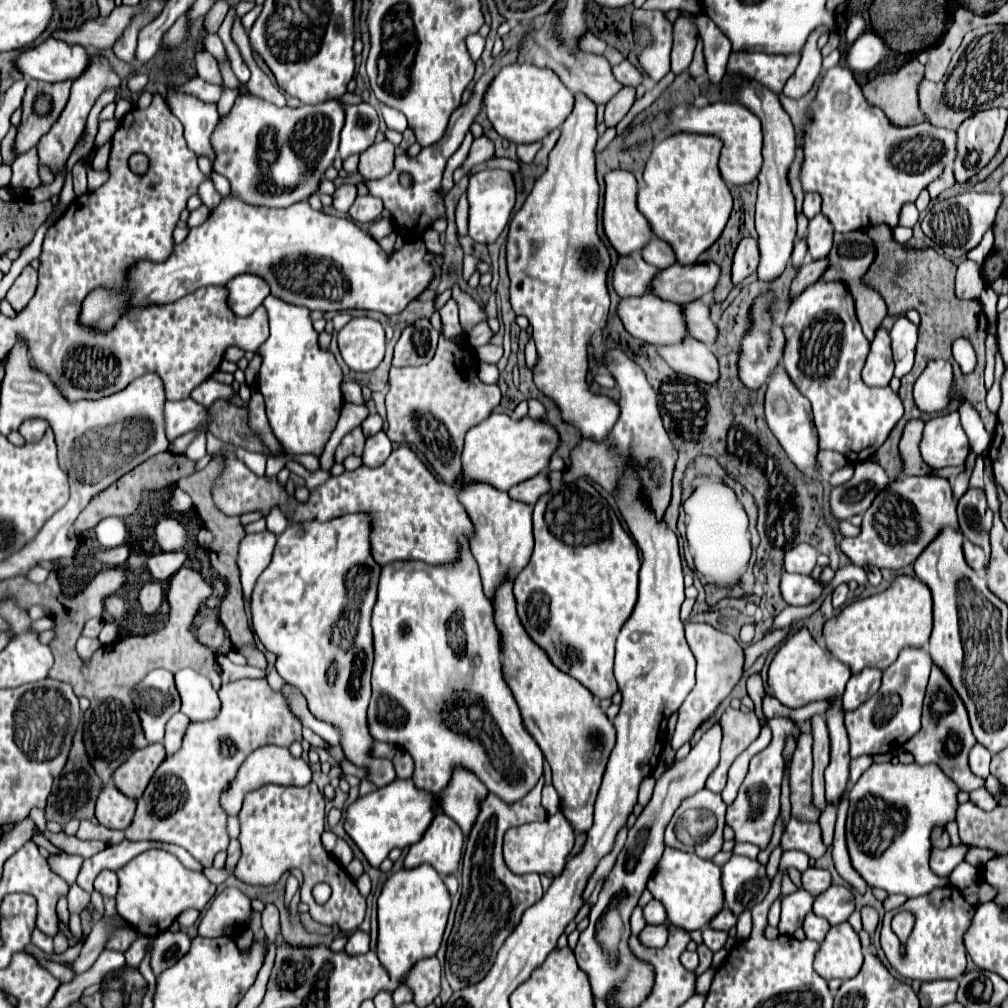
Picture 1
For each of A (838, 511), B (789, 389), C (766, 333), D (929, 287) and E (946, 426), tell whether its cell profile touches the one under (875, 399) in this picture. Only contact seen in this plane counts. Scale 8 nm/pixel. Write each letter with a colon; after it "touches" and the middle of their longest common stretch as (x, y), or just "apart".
A: touches (862, 461)
B: touches (806, 398)
C: touches (783, 344)
D: touches (895, 424)
E: apart

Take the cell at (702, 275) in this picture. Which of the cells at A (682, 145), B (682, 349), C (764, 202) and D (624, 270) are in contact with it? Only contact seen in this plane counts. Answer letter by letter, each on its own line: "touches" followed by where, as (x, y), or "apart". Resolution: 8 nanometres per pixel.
A: touches (687, 264)
B: apart
C: apart
D: touches (651, 281)

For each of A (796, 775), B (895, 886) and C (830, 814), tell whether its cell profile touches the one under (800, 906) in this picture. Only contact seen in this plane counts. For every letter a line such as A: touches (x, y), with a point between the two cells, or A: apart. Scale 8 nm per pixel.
A: apart
B: apart
C: apart

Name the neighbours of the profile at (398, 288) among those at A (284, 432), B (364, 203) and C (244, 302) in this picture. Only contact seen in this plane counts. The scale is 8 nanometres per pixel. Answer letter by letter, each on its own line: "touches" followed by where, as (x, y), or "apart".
A: touches (290, 303)
B: touches (355, 222)
C: touches (251, 274)

